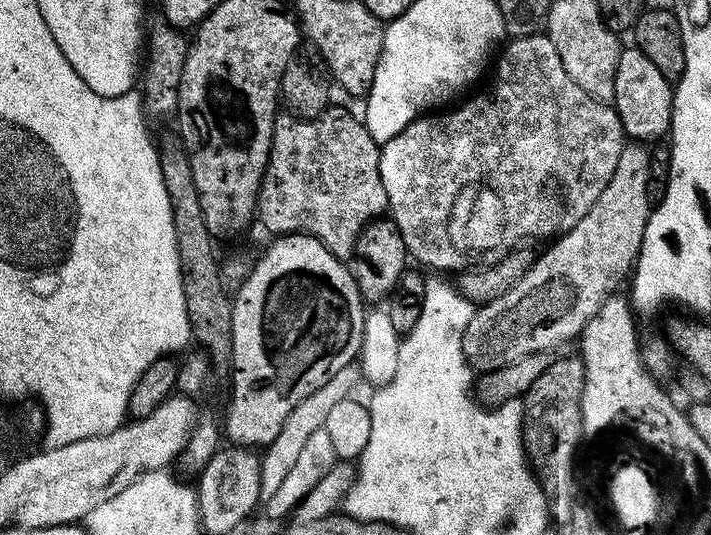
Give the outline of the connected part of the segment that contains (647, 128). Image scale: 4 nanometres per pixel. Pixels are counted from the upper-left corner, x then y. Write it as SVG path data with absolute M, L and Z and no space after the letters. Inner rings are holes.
M635 46L621 47L614 70L614 98L611 103L624 127L625 137L636 142L656 140L672 126L673 85L650 63L650 58Z

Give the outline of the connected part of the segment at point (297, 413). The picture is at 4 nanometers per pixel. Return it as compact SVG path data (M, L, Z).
M349 366L338 370L330 381L325 385L320 386L318 390L310 394L309 397L304 398L290 412L283 423L282 430L278 432L277 438L271 444L267 445L261 453L260 470L261 470L261 484L259 488L259 501L267 504L267 502L274 496L275 491L279 486L282 486L283 479L290 474L291 467L295 462L298 462L298 457L302 454L302 447L306 444L306 440L310 438L311 434L316 430L323 428L326 418L334 410L334 406L342 400L347 400L351 387L355 385L358 380L362 378L362 372L359 367Z

